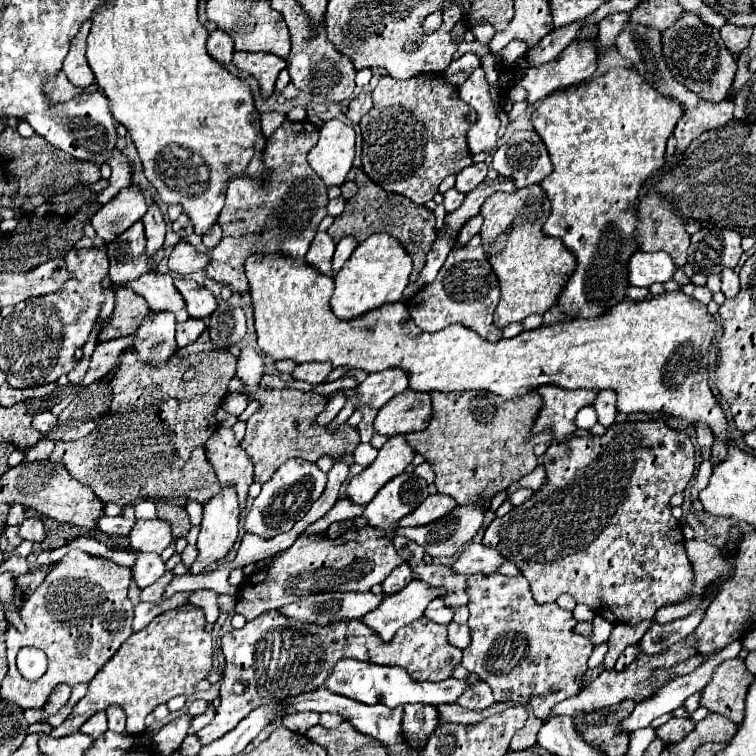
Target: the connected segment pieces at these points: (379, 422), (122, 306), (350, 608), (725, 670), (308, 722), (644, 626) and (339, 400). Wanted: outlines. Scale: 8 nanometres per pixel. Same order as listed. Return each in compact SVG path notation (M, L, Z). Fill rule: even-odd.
M406 389L392 397L374 421L374 429L380 435L394 437L398 433L412 433L426 429L432 415L432 403L428 393L414 393Z
M118 289L112 321L102 329L98 339L110 341L116 337L132 335L148 315L150 315L150 307L146 305L144 297L140 297L138 293L134 293L130 289Z
M362 591L362 593L318 593L318 595L300 597L298 601L282 607L280 611L292 619L310 621L316 625L328 625L334 621L360 619L366 613L374 611L384 597L386 597L386 593L374 595L370 591Z
M736 657L736 659L724 661L716 669L710 685L702 691L702 707L714 713L720 713L732 719L736 725L740 725L744 717L746 693L752 681L754 681L754 675L746 669L742 659Z
M308 711L308 713L292 713L292 715L286 715L284 717L282 725L286 729L294 731L294 733L306 733L310 727L318 725L318 717L320 715L318 713L312 713L312 711Z
M642 621L642 623L638 623L638 625L620 625L620 623L618 623L618 625L614 627L610 639L608 639L610 649L608 649L606 659L604 659L606 669L614 667L614 663L616 663L618 657L620 657L620 653L622 653L628 645L636 645L636 643L642 639L642 635L652 627L652 623L654 623L654 621Z
M342 392L337 393L327 403L326 409L317 417L316 422L319 425L329 424L344 407L346 403L345 395Z

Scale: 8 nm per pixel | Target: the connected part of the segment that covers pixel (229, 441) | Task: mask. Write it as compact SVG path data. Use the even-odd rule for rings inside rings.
M220 427L210 439L208 439L208 461L216 469L216 477L222 487L230 485L236 489L240 507L244 511L248 487L252 483L252 461L242 449L242 445L236 443L234 431Z

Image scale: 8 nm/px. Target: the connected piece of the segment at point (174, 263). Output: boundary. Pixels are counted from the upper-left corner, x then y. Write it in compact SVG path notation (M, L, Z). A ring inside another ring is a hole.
M180 241L168 257L168 267L176 275L190 275L208 265L208 255L200 253L188 241Z

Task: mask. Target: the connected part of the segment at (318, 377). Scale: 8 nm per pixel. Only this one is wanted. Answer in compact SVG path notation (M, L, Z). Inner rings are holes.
M302 363L292 371L292 377L296 381L306 381L310 385L320 385L320 383L326 383L332 369L334 369L332 365L322 365L322 363Z

